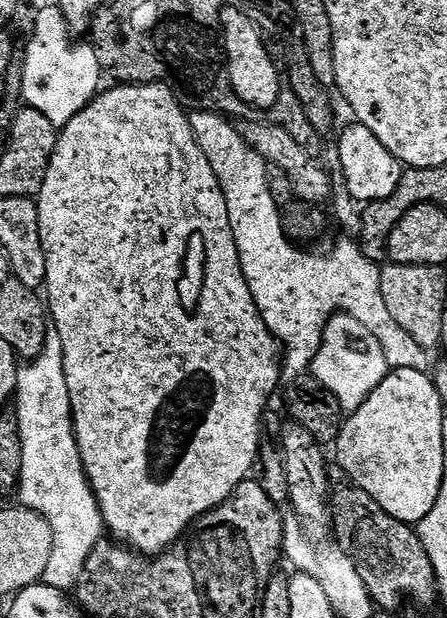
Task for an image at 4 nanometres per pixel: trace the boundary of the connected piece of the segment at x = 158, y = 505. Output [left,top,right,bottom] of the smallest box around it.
[37,83,281,555]

